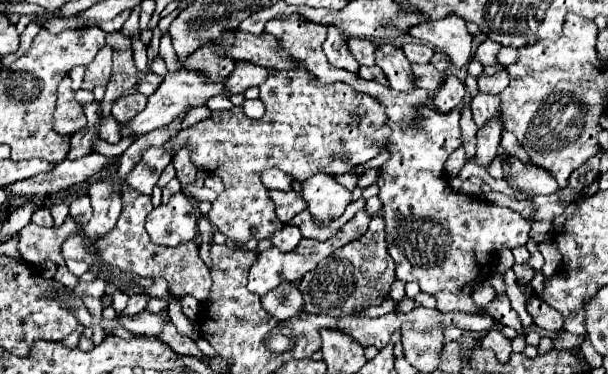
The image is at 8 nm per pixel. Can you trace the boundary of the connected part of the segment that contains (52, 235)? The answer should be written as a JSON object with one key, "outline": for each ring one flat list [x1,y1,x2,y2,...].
{"outline":[[67,217,61,227,39,227,29,223,19,231,19,253,31,265,39,265,45,259,55,265,63,265,65,259,61,255,61,243,71,233,77,233,77,229,79,225,71,217]]}

